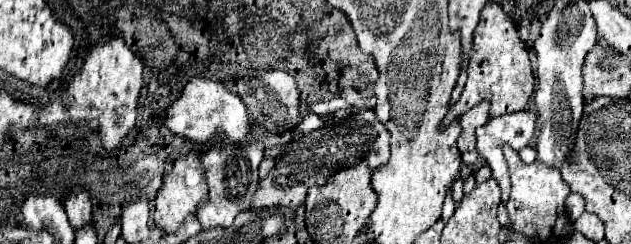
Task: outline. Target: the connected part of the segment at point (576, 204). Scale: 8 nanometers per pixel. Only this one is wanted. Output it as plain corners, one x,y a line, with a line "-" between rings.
571,192
571,194
567,196
567,200
565,200
565,212
567,212
569,220
575,222
575,220
585,212
585,200
583,200
583,196

